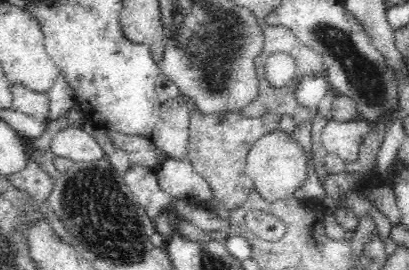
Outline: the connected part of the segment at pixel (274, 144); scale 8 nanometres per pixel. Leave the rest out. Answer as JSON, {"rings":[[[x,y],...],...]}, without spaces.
{"rings":[[[276,129],[266,133],[248,153],[246,175],[254,183],[256,197],[260,197],[262,201],[270,205],[276,205],[278,201],[290,201],[306,181],[306,155],[288,135]]]}

